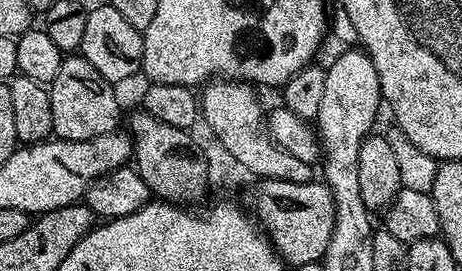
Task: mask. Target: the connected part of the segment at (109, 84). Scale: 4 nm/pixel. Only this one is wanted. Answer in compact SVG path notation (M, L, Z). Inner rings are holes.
M79 54L65 55L58 66L58 74L54 74L48 88L53 133L61 140L85 140L117 131L119 124L116 123L120 120L120 100L112 88L115 88L113 81L102 78L102 74L98 74L98 70L94 70L94 66L90 66L90 62L86 62L83 56Z

